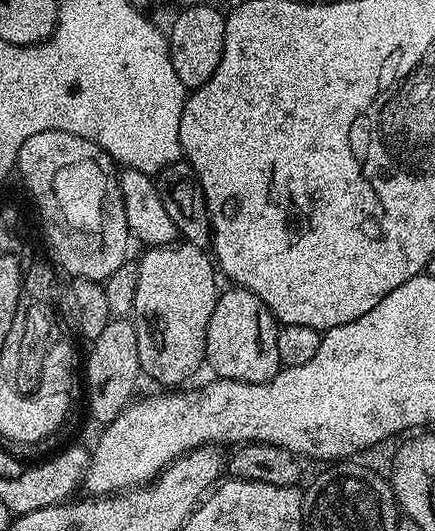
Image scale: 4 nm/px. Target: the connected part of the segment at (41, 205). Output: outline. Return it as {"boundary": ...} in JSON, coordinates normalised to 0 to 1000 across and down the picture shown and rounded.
{"boundary":[[[83,249],[83,256],[55,264],[46,279],[37,328],[51,333],[62,362],[87,386],[97,433],[106,439],[117,482],[154,508],[154,518],[232,533],[283,501],[292,492],[290,469],[303,458],[303,443],[285,407],[285,377],[271,352],[267,307],[248,284],[228,279],[211,264],[193,264],[156,249]]]}

